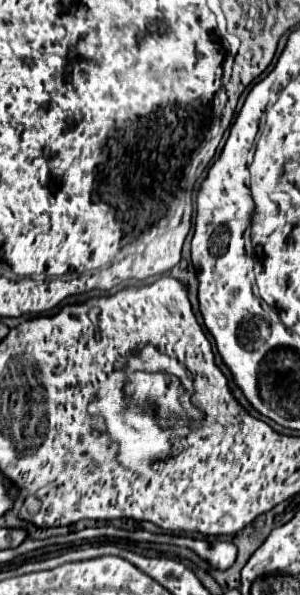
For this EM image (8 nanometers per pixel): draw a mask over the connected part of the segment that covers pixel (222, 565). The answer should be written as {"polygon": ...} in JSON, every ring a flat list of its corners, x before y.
{"polygon":[[193,540,191,546,193,546,193,552,197,556,201,556,203,560,207,560,217,570,231,568,233,562,235,562,235,556,237,556,237,548,231,542,219,542,217,548,211,548,211,544,207,544,207,542]]}

